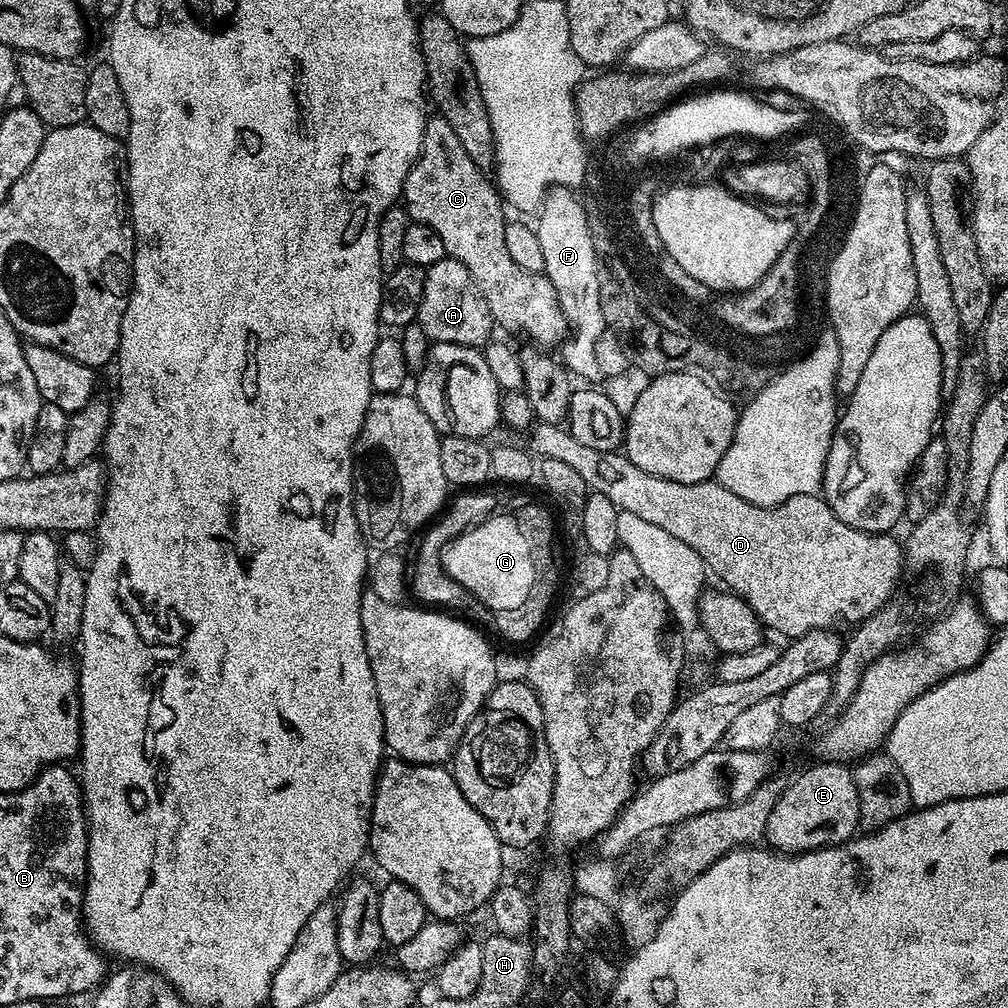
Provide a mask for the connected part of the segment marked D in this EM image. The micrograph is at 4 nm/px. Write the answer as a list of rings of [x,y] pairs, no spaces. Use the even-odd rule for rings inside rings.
[[[533,423],[527,436],[528,448],[532,452],[537,452],[537,457],[545,460],[558,458],[558,462],[567,462],[586,481],[586,486],[589,490],[598,494],[606,494],[606,498],[610,498],[610,502],[614,502],[614,506],[619,508],[621,512],[635,514],[637,518],[642,518],[645,522],[650,522],[653,526],[666,530],[666,534],[671,534],[673,538],[678,538],[678,542],[686,542],[686,546],[690,546],[690,550],[694,550],[702,558],[705,569],[711,575],[713,572],[724,583],[721,585],[727,591],[739,596],[740,599],[752,607],[754,614],[760,619],[761,625],[765,629],[773,628],[774,631],[788,636],[787,638],[805,636],[816,628],[832,630],[837,627],[835,624],[844,624],[847,620],[850,622],[849,625],[855,626],[859,624],[860,621],[865,620],[868,616],[873,616],[889,600],[893,599],[895,592],[892,591],[895,590],[896,583],[900,580],[900,575],[906,572],[904,549],[901,541],[895,540],[895,535],[863,532],[854,526],[846,526],[846,522],[842,522],[842,518],[838,518],[838,514],[834,514],[834,510],[828,505],[828,501],[819,495],[795,496],[786,502],[774,505],[772,508],[763,508],[757,504],[746,502],[746,498],[738,498],[738,494],[730,494],[730,490],[726,490],[726,486],[722,486],[715,479],[694,482],[693,484],[683,484],[682,482],[670,482],[666,478],[658,478],[654,474],[646,474],[646,470],[642,470],[642,466],[634,466],[634,462],[630,462],[630,458],[623,451],[607,452],[606,450],[594,450],[594,446],[586,446],[584,443],[578,442],[578,438],[574,438],[574,434],[569,432],[567,427],[559,424]]]

